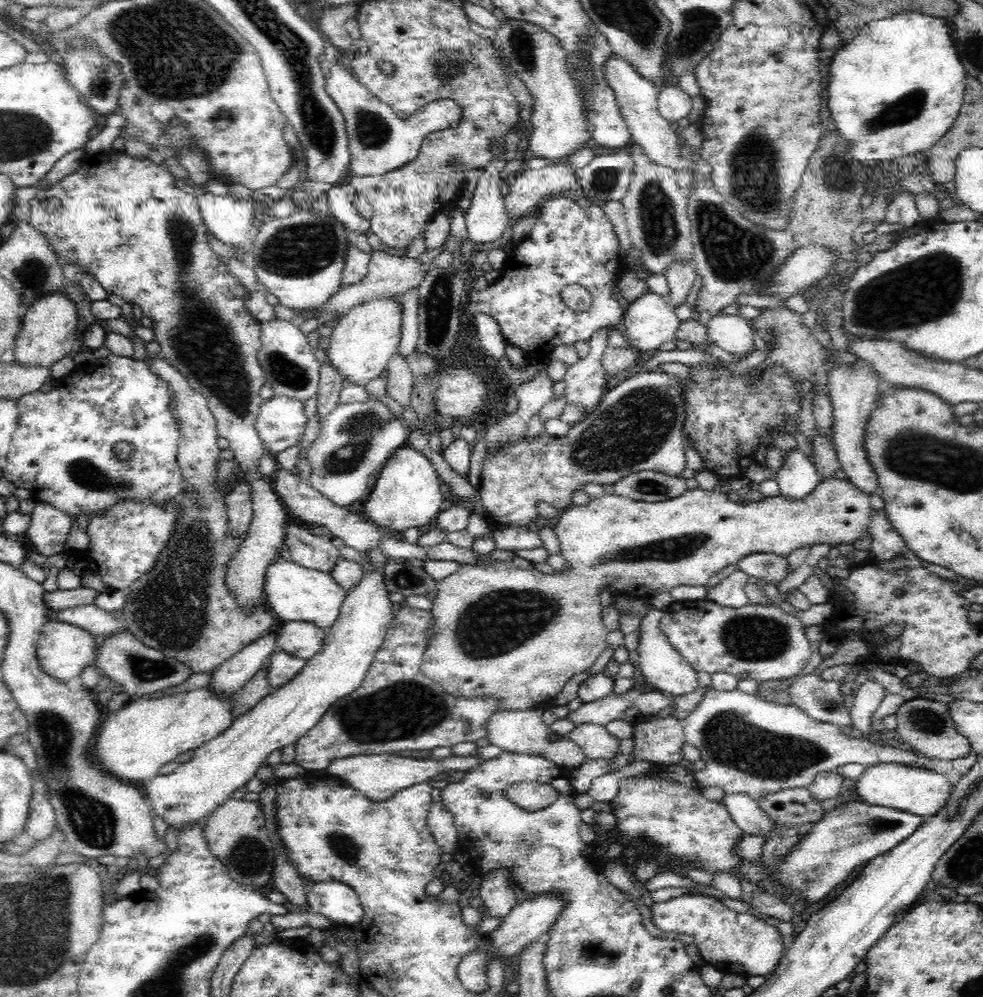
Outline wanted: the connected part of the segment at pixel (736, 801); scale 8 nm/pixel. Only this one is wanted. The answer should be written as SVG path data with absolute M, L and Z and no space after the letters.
M726 794L722 803L727 808L733 823L744 835L756 834L766 840L772 834L772 819L768 819L764 809L760 809L758 802L751 796Z

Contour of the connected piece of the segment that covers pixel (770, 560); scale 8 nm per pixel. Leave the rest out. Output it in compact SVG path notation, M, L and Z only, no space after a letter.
M771 552L747 554L738 560L736 567L748 576L763 578L776 586L790 573L786 557Z

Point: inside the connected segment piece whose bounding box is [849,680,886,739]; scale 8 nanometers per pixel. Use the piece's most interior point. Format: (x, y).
(867, 697)

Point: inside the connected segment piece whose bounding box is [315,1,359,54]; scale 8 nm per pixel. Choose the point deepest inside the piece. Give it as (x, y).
(331, 21)

